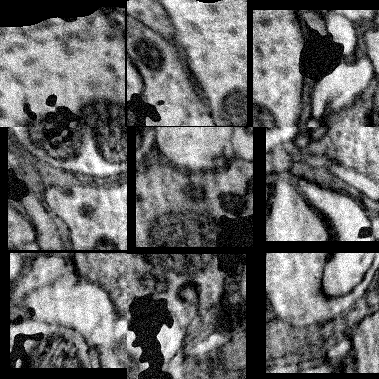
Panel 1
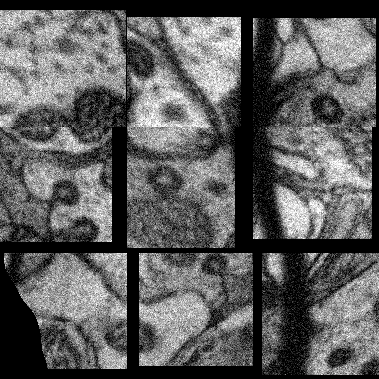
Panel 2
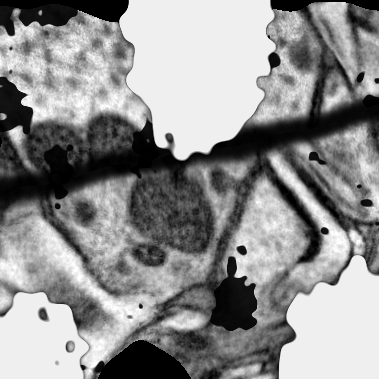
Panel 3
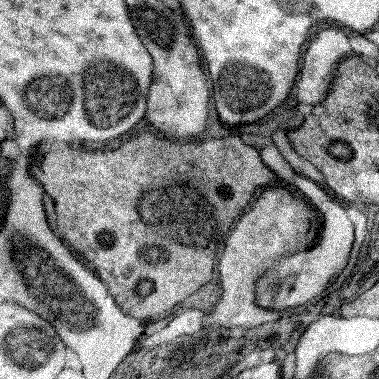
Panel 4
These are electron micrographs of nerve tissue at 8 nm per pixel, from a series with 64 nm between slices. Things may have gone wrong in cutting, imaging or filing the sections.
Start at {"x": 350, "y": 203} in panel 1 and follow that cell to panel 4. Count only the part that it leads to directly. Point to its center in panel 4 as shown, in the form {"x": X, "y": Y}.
{"x": 303, "y": 276}

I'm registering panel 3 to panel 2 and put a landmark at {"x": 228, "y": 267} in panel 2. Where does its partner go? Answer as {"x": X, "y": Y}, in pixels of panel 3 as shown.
{"x": 191, "y": 271}

